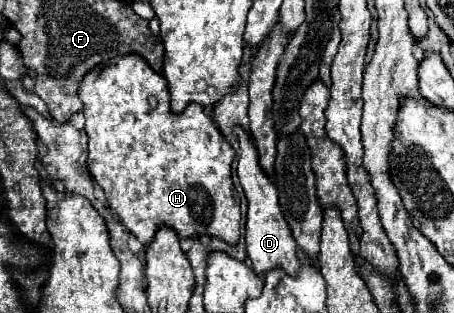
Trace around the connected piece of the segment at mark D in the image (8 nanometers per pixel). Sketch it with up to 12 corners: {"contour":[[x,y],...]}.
{"contour":[[239,126],[237,174],[249,204],[247,256],[259,276],[299,268],[277,188]]}

